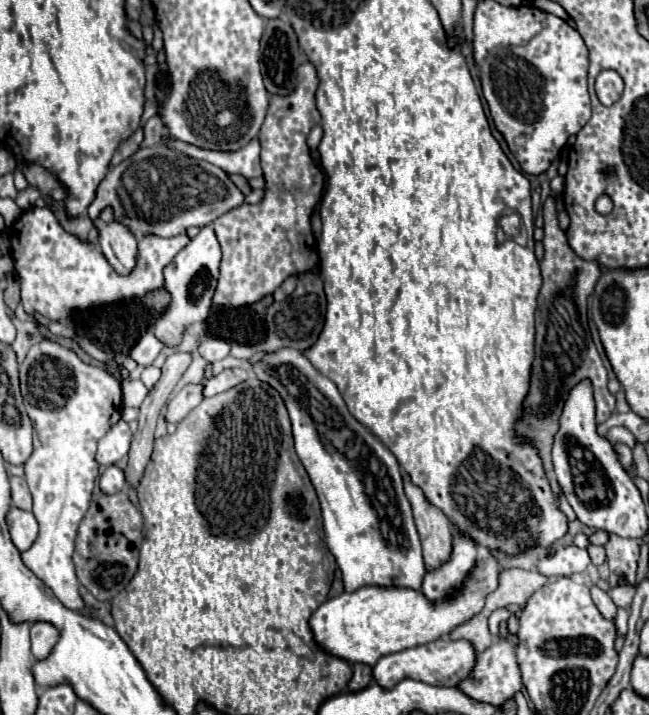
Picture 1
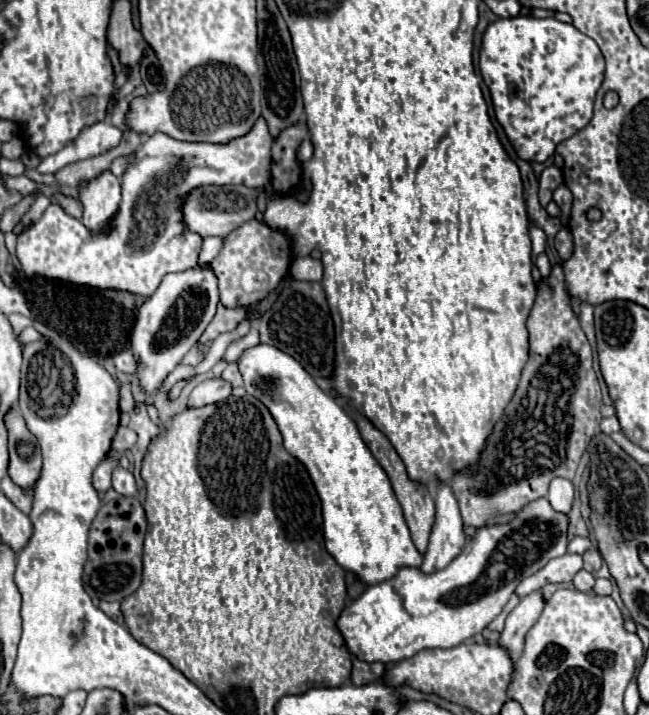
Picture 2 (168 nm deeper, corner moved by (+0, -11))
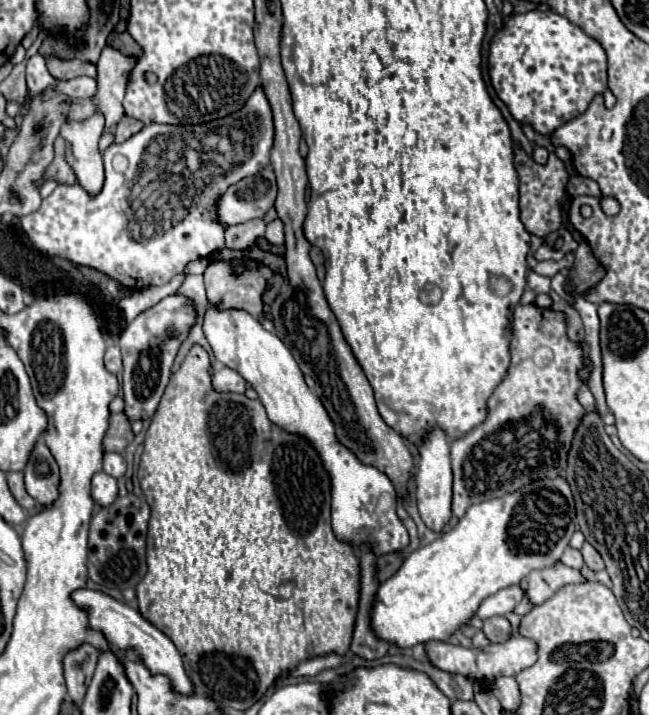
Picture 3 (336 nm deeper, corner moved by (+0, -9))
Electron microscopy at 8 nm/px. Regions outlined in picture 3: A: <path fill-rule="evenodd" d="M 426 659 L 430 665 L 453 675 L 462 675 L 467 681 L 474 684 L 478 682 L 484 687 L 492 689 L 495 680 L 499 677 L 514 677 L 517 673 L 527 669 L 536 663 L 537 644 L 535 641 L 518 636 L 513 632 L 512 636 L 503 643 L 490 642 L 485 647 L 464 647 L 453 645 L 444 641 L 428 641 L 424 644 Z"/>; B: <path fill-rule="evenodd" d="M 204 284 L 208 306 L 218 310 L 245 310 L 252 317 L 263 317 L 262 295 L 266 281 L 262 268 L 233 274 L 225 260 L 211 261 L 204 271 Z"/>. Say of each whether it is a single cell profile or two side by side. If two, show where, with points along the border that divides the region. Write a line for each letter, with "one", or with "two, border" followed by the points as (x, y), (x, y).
A: one
B: one

